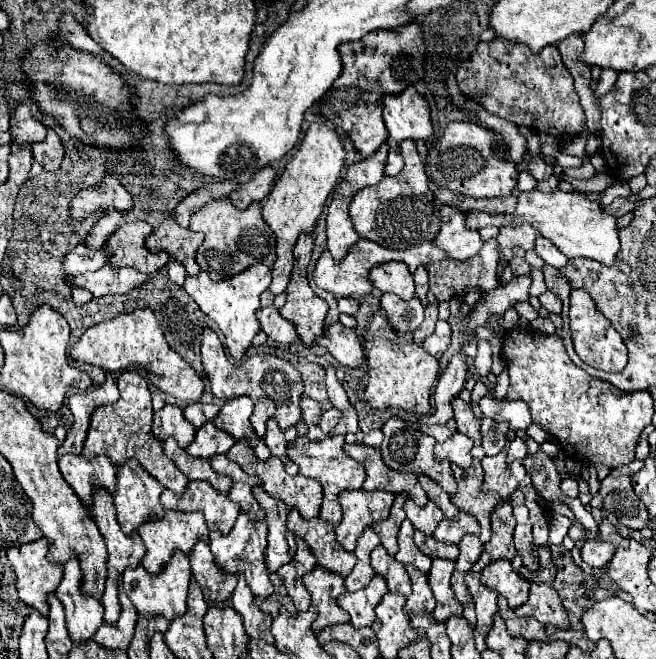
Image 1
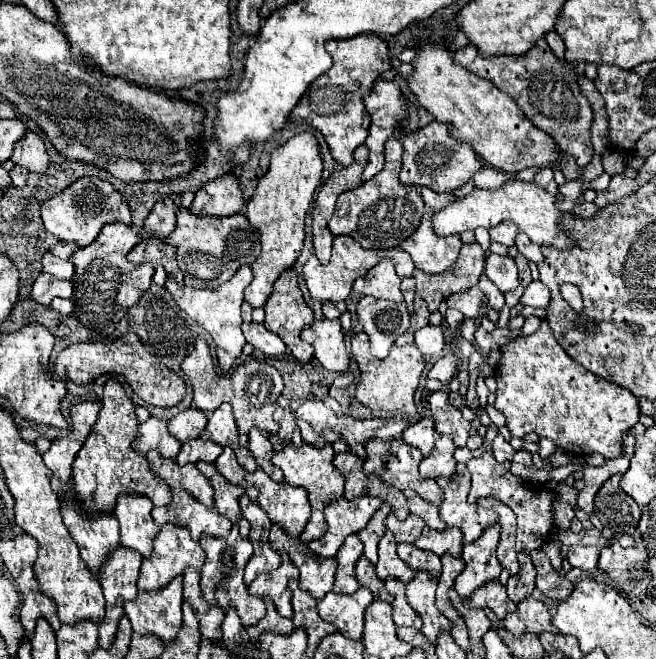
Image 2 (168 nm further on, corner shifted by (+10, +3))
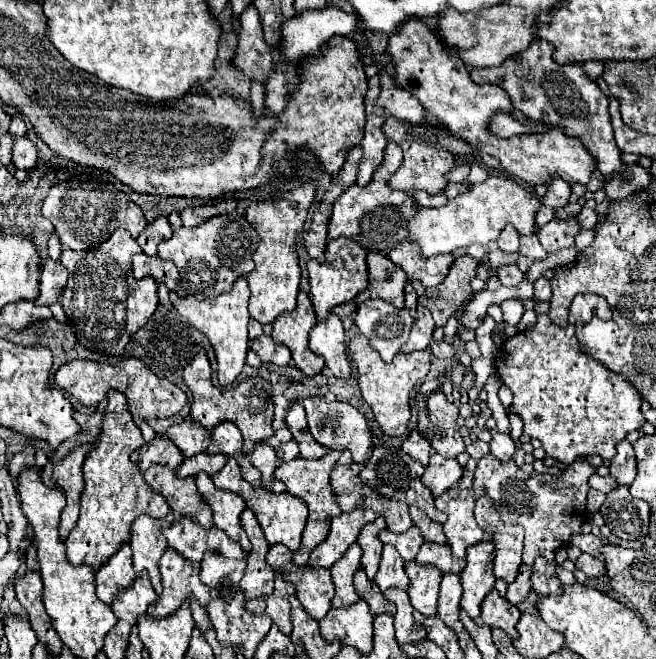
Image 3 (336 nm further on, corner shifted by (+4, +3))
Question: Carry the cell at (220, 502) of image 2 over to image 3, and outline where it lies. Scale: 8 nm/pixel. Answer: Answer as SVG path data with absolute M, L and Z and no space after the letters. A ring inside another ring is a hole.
M196 476L196 488L202 500L212 508L214 526L226 532L232 540L236 540L244 552L248 552L248 538L240 528L240 512L244 510L244 502L234 492L216 490L210 476Z

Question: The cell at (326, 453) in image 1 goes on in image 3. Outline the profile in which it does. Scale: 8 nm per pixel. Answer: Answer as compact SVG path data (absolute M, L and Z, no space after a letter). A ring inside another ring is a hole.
M330 450L326 456L322 456L318 460L300 460L300 458L294 458L292 462L282 462L274 470L274 478L282 480L286 484L286 492L290 492L292 496L302 498L306 502L306 506L308 506L308 520L306 520L306 528L302 532L302 546L300 546L298 552L294 552L294 558L292 558L292 562L296 566L304 566L308 562L310 550L316 548L320 542L326 540L328 528L330 528L330 520L340 514L340 506L336 504L336 498L332 496L332 488L328 484L330 472L336 466L340 454L342 454L340 450Z

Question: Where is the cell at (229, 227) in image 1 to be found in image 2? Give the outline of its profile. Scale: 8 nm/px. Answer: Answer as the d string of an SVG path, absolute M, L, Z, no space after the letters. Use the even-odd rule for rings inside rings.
M180 208L178 224L174 232L166 238L168 244L176 246L176 260L184 274L186 286L192 288L218 288L222 282L230 280L242 264L252 264L260 256L260 232L250 226L244 214L234 214L228 218L198 216L188 208Z

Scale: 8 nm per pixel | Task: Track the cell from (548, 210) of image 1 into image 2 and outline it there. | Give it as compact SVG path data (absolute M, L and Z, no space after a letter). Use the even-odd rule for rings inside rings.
M510 180L498 190L474 188L474 192L468 194L466 198L460 198L458 202L448 204L444 210L436 212L432 216L432 224L434 224L434 232L438 232L438 236L450 236L450 234L462 234L464 230L476 230L478 226L492 228L502 220L512 220L532 242L536 242L540 246L556 248L556 250L564 250L564 248L568 250L568 248L576 246L576 240L572 238L572 234L568 230L564 230L560 226L562 218L566 216L566 212L556 208L556 202L560 198L562 198L560 194L552 196L546 190L538 188L534 182Z

